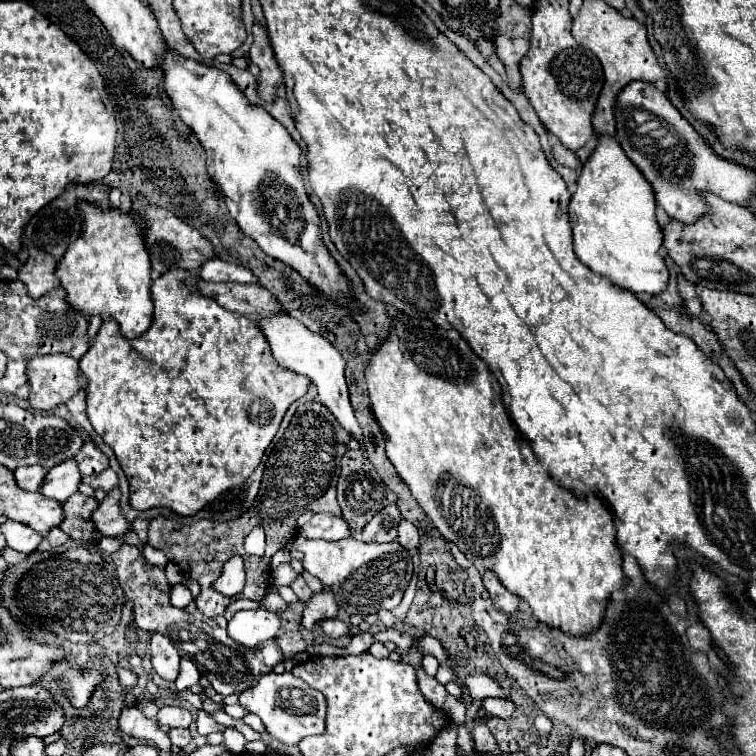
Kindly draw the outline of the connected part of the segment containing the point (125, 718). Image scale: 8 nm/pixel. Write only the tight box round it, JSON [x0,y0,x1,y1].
[118,707,172,753]

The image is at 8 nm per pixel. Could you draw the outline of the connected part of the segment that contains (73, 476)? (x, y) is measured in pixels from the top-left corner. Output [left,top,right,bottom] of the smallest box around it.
[40,459,82,503]

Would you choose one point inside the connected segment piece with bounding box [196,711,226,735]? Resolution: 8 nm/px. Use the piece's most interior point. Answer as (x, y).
(206, 725)

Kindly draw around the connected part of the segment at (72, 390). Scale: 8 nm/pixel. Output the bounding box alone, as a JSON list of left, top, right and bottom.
[30,355,82,411]

